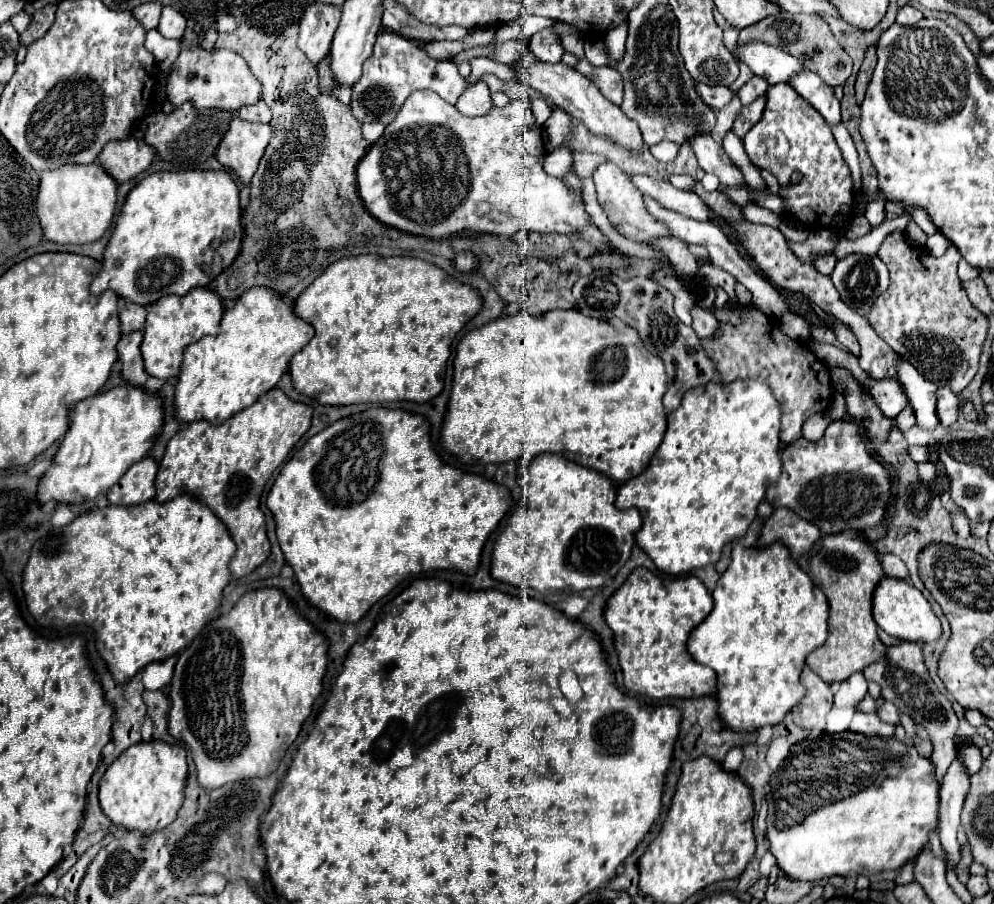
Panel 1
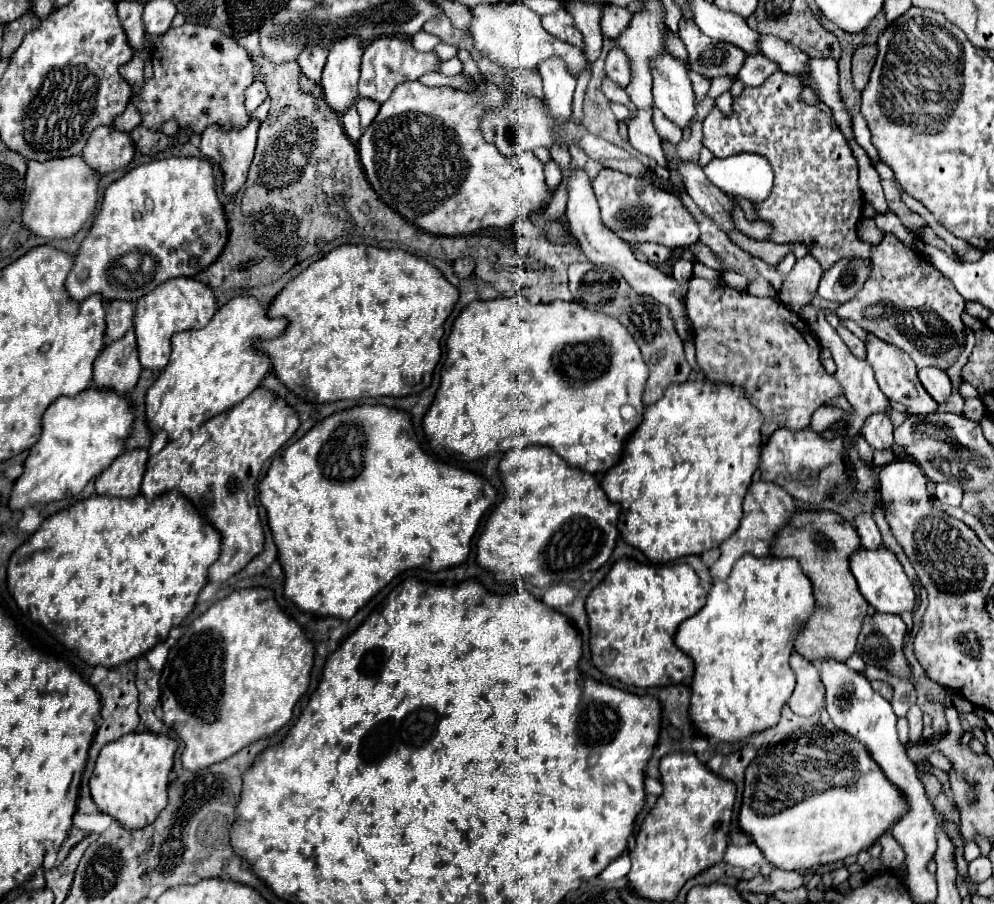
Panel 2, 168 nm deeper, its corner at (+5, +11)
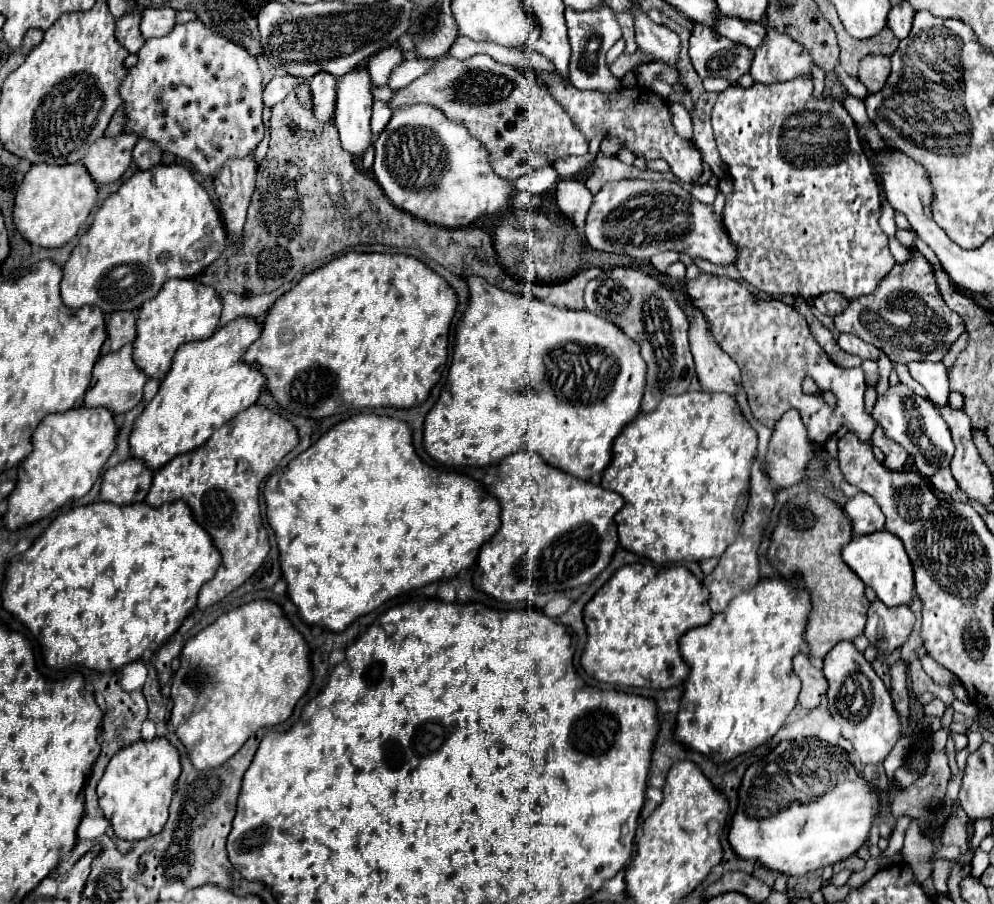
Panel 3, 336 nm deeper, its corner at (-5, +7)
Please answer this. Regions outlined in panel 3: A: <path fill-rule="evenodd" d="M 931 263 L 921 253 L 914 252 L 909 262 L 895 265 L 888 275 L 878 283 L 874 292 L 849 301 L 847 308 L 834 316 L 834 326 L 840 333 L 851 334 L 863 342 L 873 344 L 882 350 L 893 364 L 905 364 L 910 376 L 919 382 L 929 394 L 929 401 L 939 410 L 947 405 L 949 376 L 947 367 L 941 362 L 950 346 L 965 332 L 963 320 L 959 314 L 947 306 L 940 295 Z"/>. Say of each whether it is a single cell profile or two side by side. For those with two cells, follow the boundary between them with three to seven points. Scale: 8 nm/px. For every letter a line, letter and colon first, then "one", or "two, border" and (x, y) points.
A: two, border (940, 362), (910, 360), (905, 365)

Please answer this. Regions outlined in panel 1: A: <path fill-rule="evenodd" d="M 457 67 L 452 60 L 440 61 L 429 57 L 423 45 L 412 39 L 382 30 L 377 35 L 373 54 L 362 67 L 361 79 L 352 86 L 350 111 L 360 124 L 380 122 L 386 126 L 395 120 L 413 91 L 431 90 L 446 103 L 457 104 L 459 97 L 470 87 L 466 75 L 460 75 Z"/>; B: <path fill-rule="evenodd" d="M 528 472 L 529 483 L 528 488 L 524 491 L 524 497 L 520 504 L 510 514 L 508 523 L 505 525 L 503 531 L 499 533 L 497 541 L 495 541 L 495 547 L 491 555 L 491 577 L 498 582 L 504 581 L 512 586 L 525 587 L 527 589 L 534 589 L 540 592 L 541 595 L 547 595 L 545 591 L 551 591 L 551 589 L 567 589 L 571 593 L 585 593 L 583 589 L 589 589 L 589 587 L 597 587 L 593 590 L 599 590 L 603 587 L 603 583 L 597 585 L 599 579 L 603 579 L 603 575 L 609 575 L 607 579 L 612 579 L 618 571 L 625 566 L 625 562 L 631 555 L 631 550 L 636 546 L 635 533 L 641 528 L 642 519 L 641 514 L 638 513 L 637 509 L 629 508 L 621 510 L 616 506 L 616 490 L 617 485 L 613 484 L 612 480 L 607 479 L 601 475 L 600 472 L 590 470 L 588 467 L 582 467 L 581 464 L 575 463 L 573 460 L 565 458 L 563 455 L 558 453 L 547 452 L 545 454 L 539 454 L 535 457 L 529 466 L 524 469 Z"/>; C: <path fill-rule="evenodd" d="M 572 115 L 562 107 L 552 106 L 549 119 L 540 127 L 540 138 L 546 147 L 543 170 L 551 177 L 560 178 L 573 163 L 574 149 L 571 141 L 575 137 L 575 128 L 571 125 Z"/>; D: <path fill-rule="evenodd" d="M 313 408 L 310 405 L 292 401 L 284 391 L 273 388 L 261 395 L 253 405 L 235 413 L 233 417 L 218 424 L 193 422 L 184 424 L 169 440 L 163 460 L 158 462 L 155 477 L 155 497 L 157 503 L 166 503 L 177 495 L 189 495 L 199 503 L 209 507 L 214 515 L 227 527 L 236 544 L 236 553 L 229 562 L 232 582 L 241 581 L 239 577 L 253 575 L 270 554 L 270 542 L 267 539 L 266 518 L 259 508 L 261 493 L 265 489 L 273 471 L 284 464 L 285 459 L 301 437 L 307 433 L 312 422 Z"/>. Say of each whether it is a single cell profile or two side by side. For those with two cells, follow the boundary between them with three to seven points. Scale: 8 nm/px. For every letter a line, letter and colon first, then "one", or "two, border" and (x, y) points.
A: one
B: one
C: two, border (572, 153), (565, 147), (561, 147), (546, 154)
D: one

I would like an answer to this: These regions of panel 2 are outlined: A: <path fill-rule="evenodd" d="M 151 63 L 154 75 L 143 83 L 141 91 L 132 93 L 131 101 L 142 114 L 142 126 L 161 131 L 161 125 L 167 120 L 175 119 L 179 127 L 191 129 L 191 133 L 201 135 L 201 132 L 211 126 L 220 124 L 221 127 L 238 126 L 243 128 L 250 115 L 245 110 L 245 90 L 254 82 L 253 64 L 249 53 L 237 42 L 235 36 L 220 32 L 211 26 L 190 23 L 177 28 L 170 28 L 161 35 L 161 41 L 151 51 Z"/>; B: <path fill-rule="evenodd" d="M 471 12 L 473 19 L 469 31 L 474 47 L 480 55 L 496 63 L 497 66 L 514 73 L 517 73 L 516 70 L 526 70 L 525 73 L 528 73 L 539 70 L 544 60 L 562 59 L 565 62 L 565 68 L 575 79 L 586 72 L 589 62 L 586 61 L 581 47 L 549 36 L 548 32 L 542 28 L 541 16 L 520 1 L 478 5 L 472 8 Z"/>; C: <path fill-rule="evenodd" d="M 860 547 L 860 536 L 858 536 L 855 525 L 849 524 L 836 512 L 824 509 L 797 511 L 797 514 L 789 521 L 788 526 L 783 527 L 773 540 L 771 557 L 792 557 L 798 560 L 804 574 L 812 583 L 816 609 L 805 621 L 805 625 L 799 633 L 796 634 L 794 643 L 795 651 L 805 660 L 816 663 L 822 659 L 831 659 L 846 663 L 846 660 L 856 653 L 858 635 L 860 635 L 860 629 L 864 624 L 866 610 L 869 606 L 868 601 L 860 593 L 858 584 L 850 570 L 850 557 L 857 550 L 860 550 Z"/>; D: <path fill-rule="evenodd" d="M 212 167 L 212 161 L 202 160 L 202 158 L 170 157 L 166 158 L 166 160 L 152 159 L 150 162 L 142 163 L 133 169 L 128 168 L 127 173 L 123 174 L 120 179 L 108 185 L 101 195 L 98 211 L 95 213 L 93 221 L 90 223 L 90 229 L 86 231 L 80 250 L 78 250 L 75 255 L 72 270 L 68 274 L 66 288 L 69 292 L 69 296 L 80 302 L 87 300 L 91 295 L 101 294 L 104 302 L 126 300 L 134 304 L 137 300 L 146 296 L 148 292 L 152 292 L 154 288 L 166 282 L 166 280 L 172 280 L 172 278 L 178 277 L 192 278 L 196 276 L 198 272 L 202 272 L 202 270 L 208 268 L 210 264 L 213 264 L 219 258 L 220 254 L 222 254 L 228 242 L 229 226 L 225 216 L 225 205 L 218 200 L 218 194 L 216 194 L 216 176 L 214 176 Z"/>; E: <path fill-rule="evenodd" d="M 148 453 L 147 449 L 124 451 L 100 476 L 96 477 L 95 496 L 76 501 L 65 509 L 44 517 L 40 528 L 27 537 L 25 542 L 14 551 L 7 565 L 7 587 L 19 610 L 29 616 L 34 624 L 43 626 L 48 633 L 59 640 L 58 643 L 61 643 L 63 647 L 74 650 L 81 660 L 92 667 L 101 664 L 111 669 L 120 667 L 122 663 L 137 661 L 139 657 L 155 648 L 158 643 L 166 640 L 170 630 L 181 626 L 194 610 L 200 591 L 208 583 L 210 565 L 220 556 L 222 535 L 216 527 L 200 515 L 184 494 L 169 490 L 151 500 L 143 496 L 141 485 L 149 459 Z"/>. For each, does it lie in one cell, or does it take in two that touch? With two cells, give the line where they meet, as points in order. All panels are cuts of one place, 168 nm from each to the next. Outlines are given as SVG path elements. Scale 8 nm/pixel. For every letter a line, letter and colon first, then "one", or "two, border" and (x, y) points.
A: one
B: one
C: one
D: one
E: two, border (140, 493), (129, 497), (108, 494), (96, 495)

